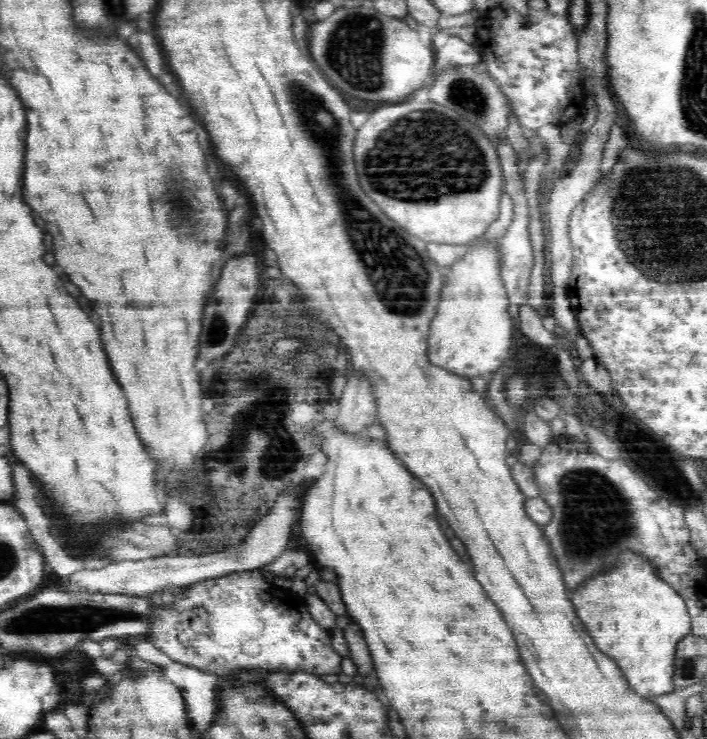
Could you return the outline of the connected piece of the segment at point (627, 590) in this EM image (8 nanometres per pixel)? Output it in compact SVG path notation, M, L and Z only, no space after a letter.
M634 552L620 554L618 568L590 578L590 582L582 582L580 590L572 594L572 604L578 612L582 624L586 624L586 632L594 636L594 644L598 644L600 652L606 656L614 656L617 665L626 676L630 688L646 700L652 701L654 697L672 692L674 688L673 676L675 672L675 658L677 644L686 636L691 635L691 618L687 604L665 579L661 578L659 570L646 562L642 556Z

